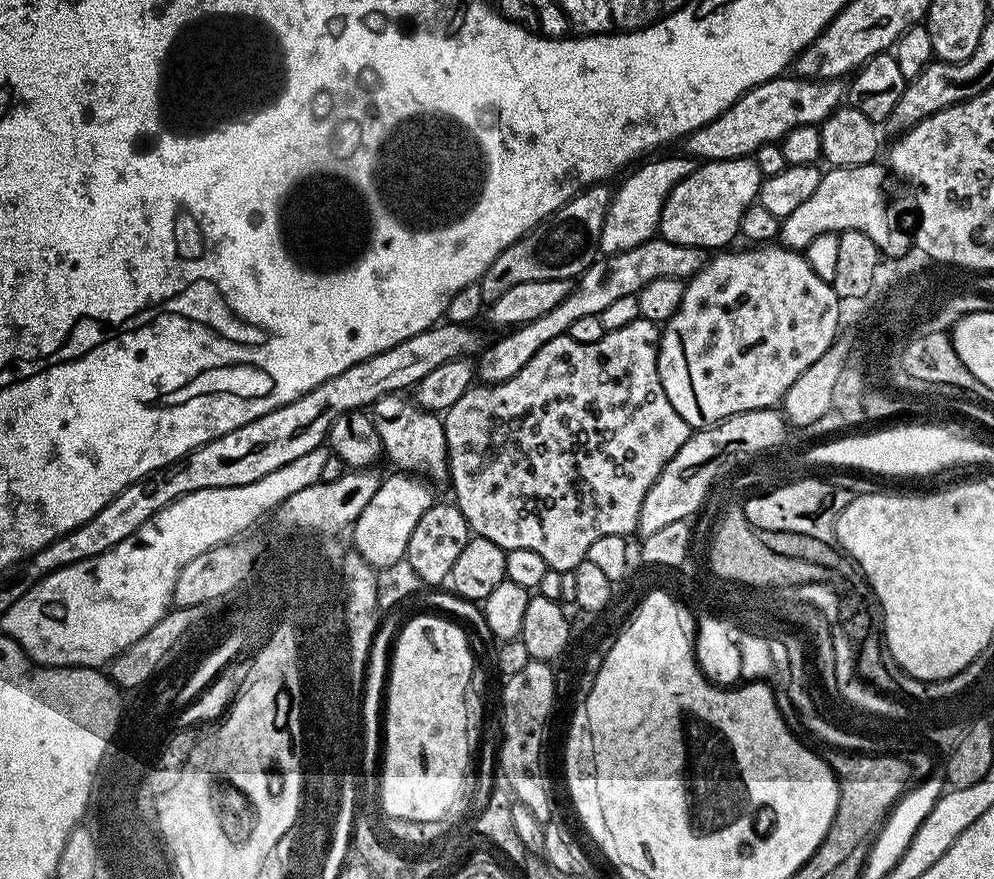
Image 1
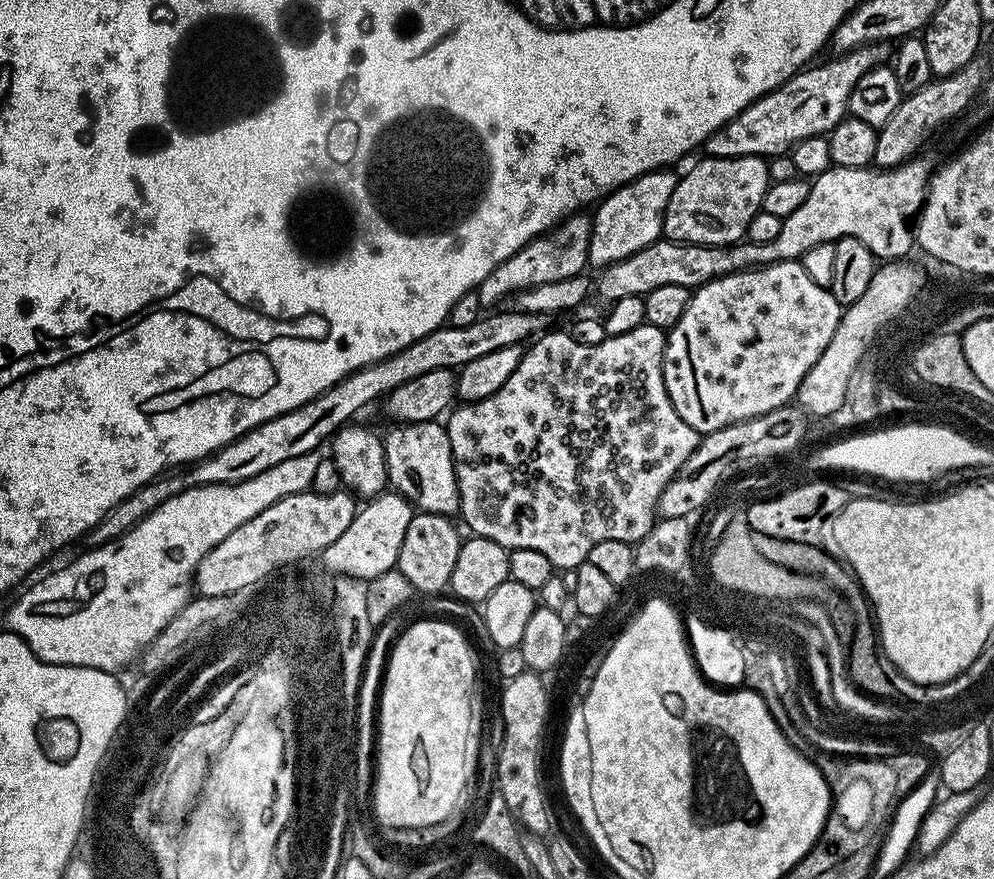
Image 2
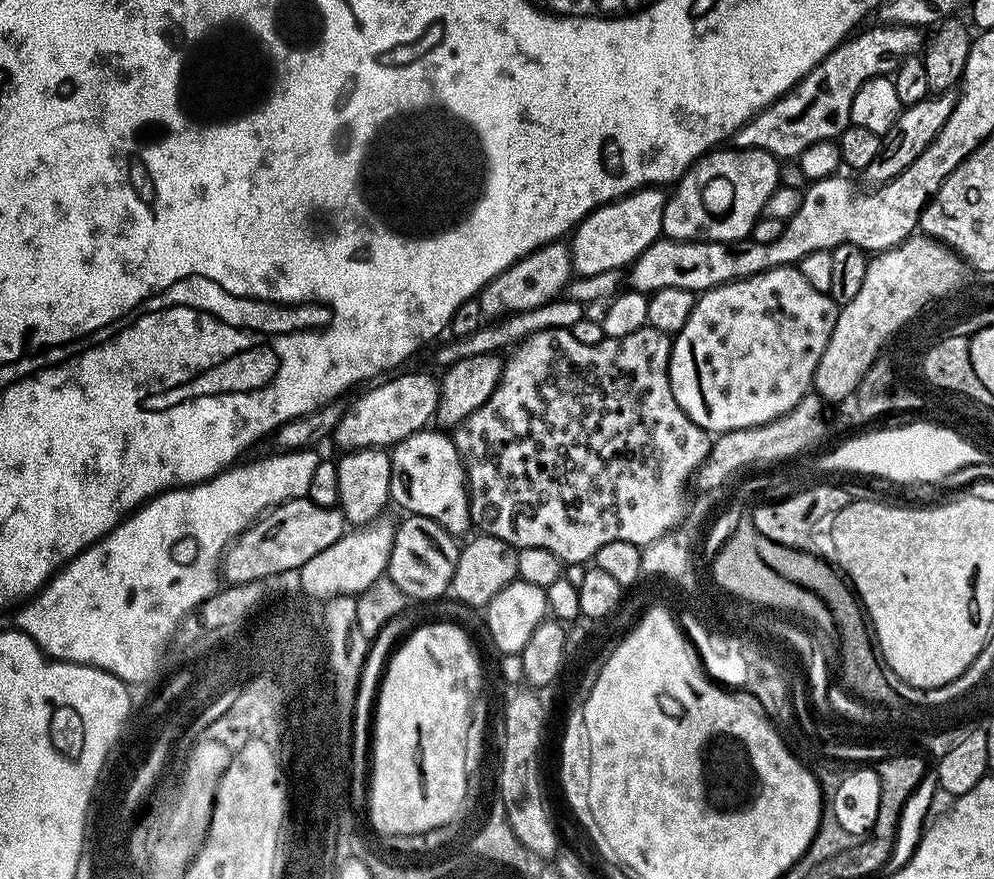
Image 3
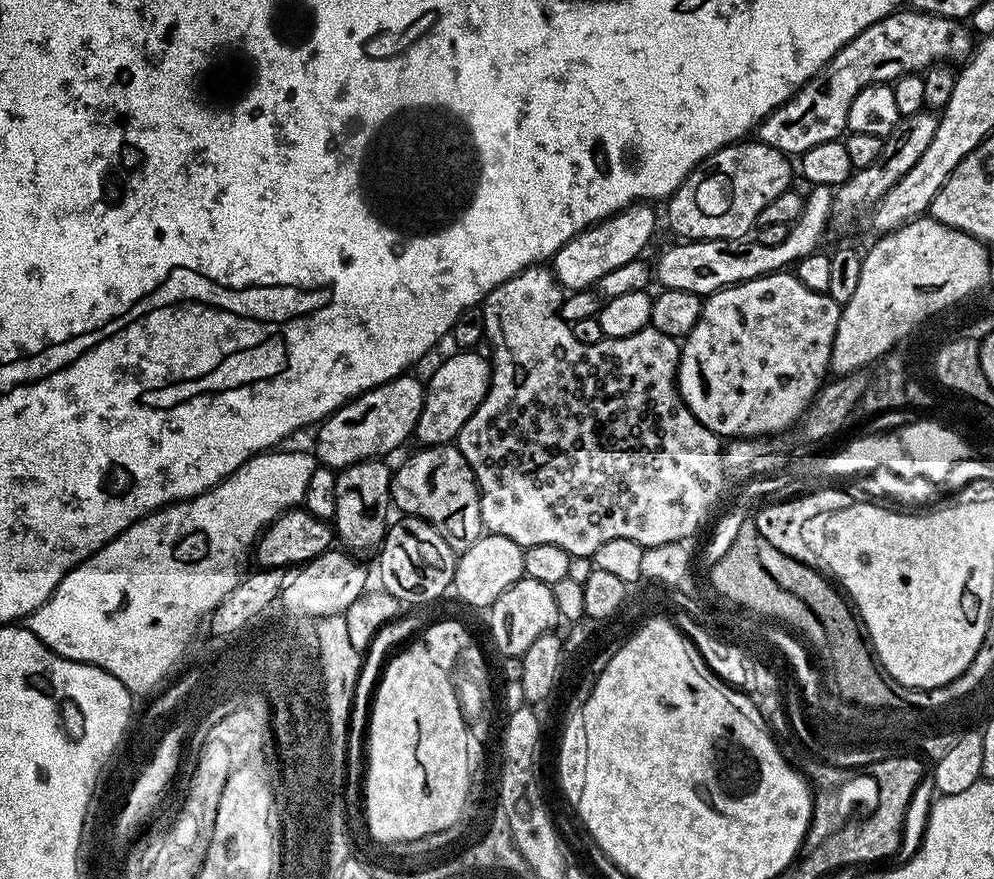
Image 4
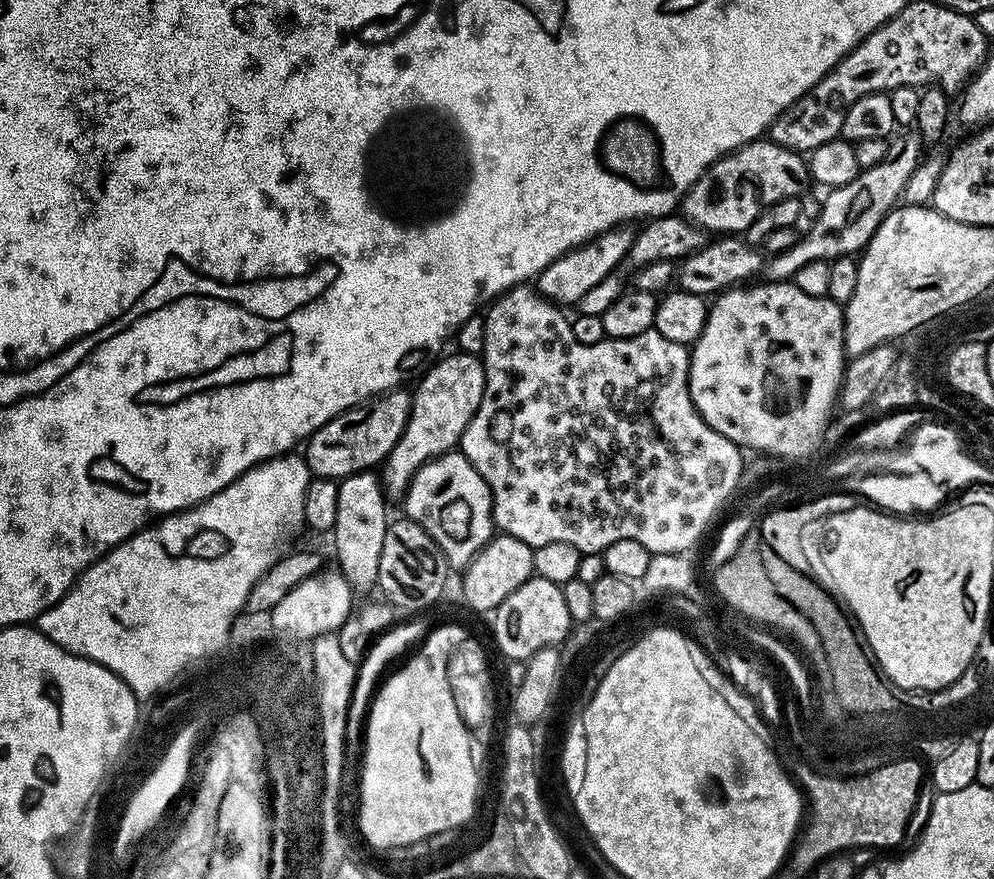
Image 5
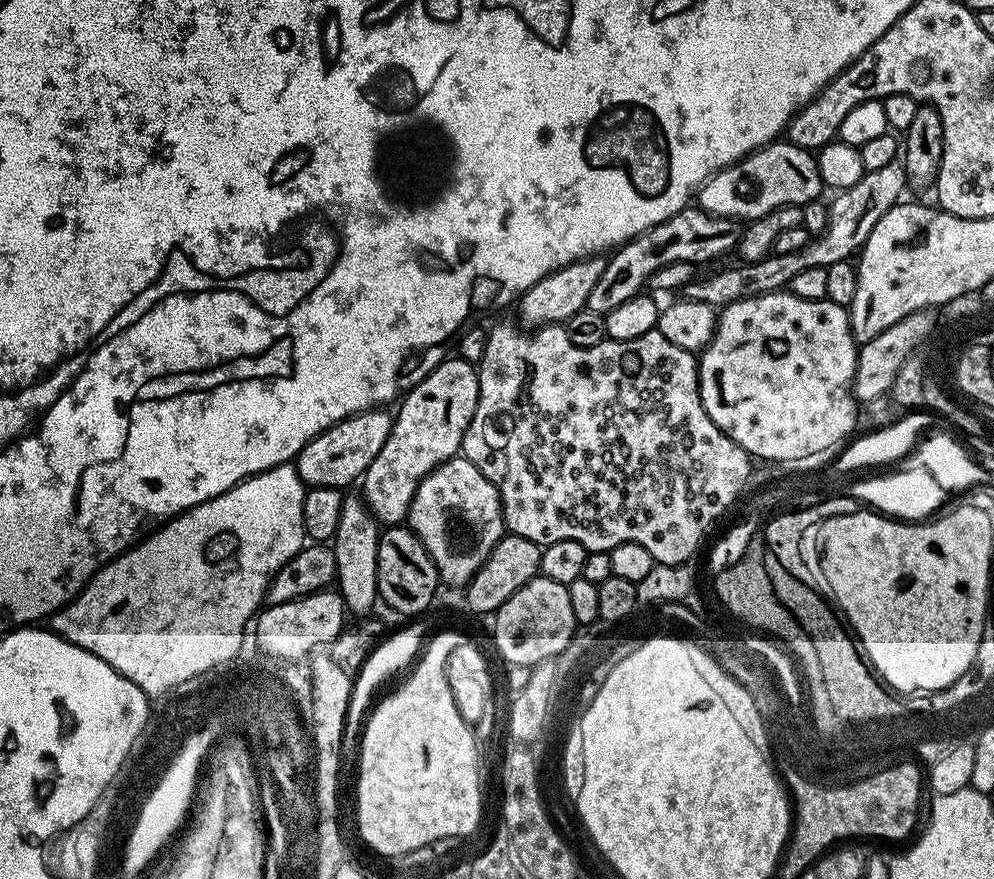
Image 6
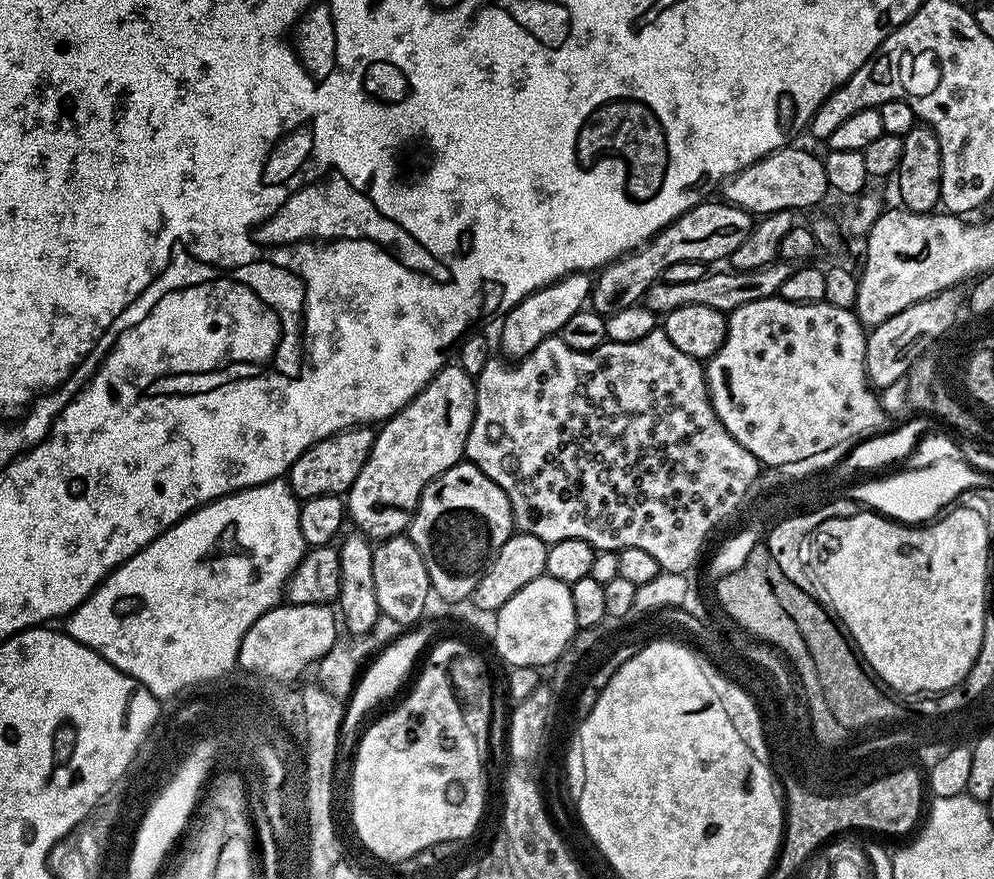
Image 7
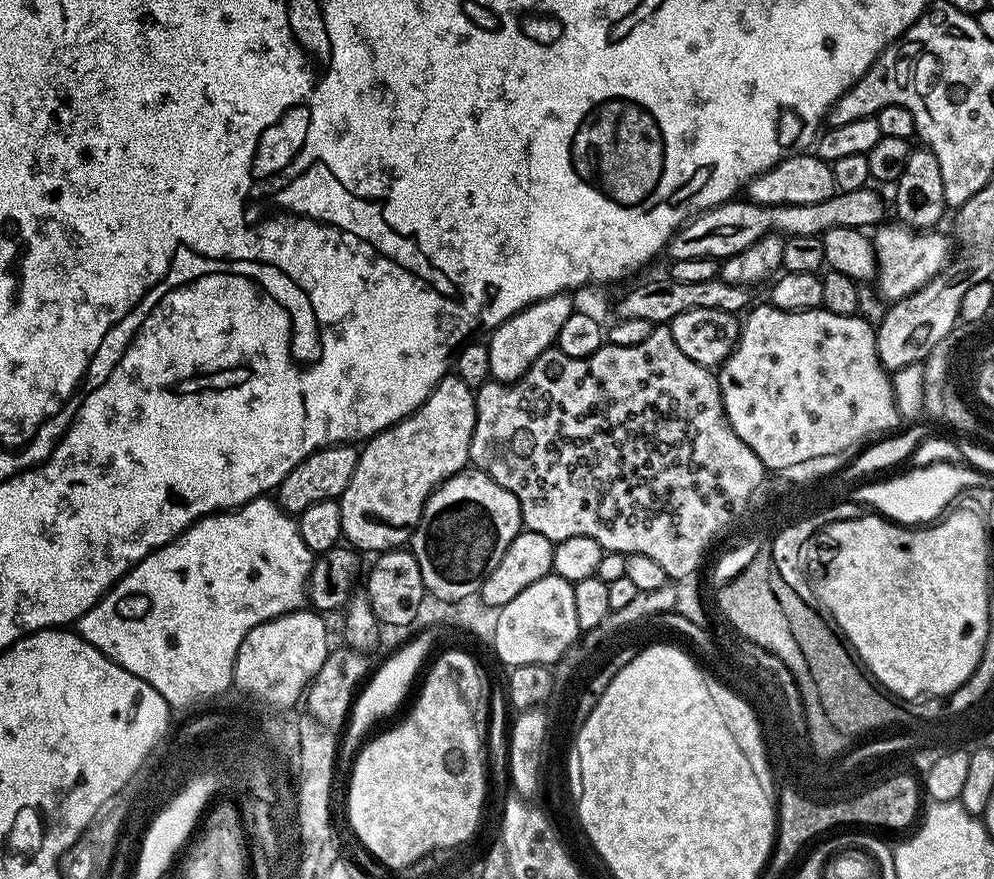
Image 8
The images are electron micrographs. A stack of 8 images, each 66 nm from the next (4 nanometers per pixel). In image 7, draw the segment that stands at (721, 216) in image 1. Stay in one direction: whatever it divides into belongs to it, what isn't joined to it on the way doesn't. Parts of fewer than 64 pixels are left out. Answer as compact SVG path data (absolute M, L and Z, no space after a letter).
M795 146L780 148L769 156L764 156L758 162L746 166L746 170L725 180L722 185L722 196L727 203L757 217L769 216L771 212L812 208L815 204L822 203L824 195L829 195L829 192L823 159L819 155L816 157L814 153L807 152L804 148Z

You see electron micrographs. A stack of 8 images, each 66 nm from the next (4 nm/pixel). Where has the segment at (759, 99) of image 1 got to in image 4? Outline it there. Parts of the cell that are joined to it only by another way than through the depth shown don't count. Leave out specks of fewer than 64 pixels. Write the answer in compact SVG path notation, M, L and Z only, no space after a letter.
M915 10L904 11L891 12L886 18L866 26L862 34L858 34L849 44L842 46L842 50L838 50L838 54L834 54L834 58L830 58L830 62L826 62L826 66L822 66L822 70L818 70L818 74L814 74L814 78L810 78L803 84L785 104L778 106L766 119L760 121L758 125L760 143L777 148L779 152L785 154L799 154L810 150L810 146L819 146L821 142L839 140L845 135L848 126L850 102L854 102L854 98L866 86L887 84L896 81L900 76L919 73L921 70L931 68L933 64L952 58L948 56L964 58L969 55L969 29L961 21L938 18Z

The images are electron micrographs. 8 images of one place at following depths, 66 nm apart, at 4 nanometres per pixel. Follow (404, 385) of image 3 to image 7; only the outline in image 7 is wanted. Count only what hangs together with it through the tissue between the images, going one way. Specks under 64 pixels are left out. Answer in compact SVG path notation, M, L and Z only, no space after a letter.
M357 426L354 428L345 428L342 432L335 432L330 438L326 438L322 442L318 442L314 446L307 448L289 466L286 473L288 485L292 487L292 493L296 495L296 499L303 502L310 498L318 498L322 494L330 494L331 496L344 496L347 494L352 489L354 478L358 478L358 470L362 470L362 466L366 466L366 458L374 446L375 437L376 432L371 427Z

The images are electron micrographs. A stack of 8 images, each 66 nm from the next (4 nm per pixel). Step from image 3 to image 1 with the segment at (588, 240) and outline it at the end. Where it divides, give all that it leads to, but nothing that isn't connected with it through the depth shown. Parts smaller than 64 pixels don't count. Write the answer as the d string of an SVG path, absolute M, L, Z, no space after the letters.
M683 154L664 156L661 160L651 160L644 162L649 162L649 164L641 163L639 166L633 167L619 181L619 183L621 182L620 189L611 193L608 213L600 235L599 251L604 256L625 252L634 246L642 246L642 242L653 239L660 227L664 200L672 193L672 187L686 179L698 167L697 161Z

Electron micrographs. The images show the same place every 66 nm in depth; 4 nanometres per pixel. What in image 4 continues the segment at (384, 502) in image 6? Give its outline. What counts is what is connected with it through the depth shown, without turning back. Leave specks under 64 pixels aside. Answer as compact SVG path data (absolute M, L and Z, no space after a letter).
M456 350L453 356L448 356L432 372L432 377L426 380L424 405L422 414L416 423L414 440L417 445L431 446L433 444L450 444L459 437L462 426L466 426L468 419L478 410L478 406L486 398L488 387L492 381L492 366L487 355L479 356L476 350Z

